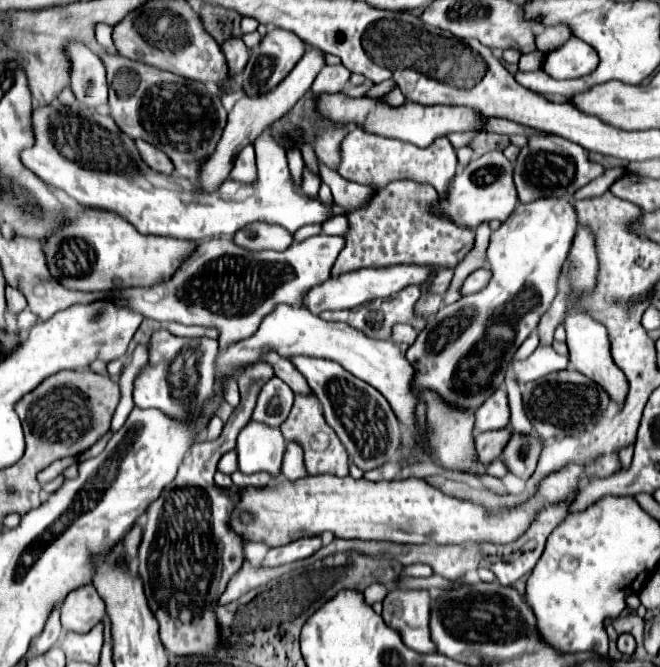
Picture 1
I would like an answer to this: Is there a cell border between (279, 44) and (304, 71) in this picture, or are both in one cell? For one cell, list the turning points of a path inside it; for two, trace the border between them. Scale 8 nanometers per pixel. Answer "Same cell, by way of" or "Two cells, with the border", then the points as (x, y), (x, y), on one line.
Two cells, with the border (247, 96), (268, 95), (269, 92), (272, 92), (289, 75), (289, 72), (293, 71), (297, 62), (305, 55), (308, 47)

